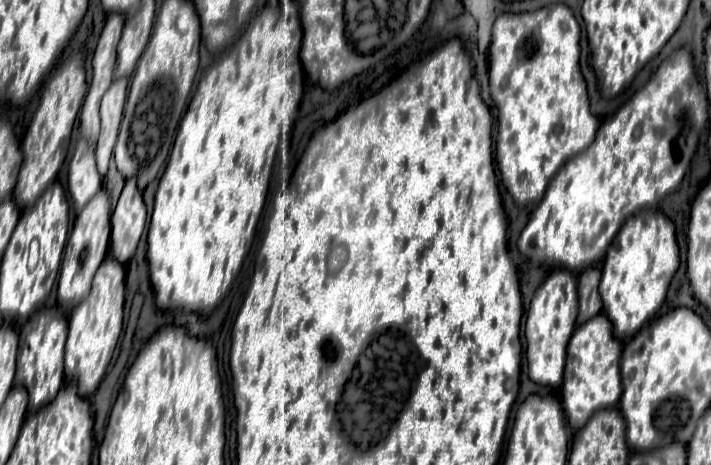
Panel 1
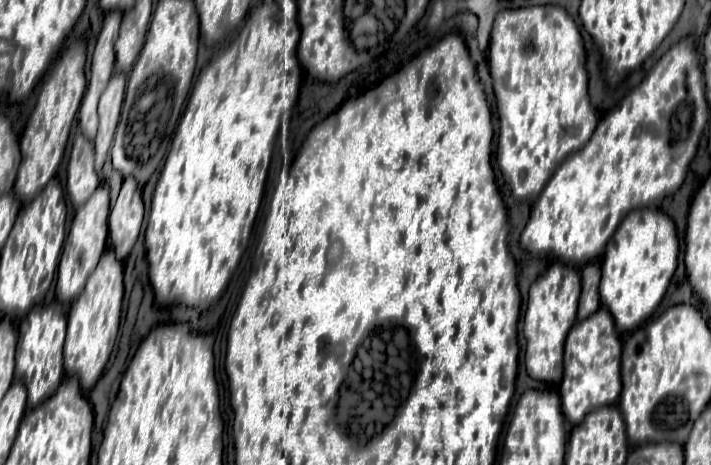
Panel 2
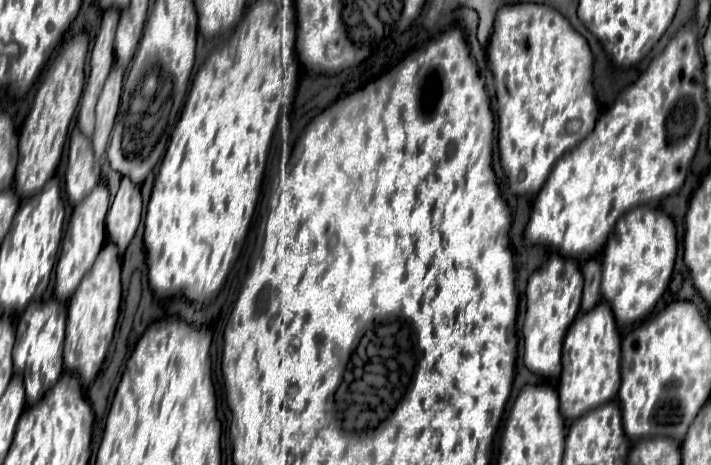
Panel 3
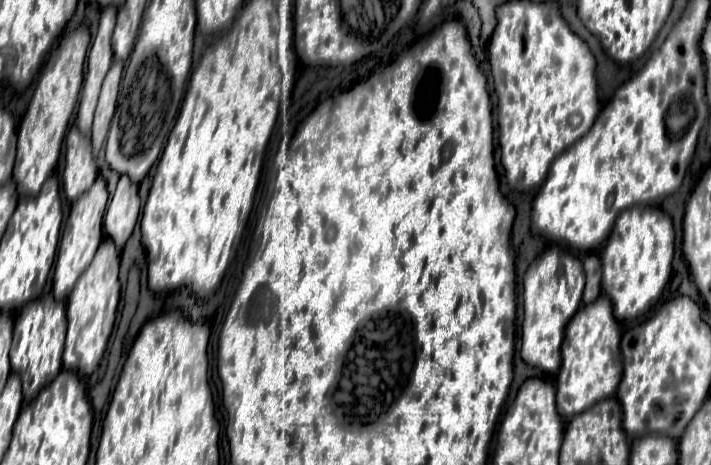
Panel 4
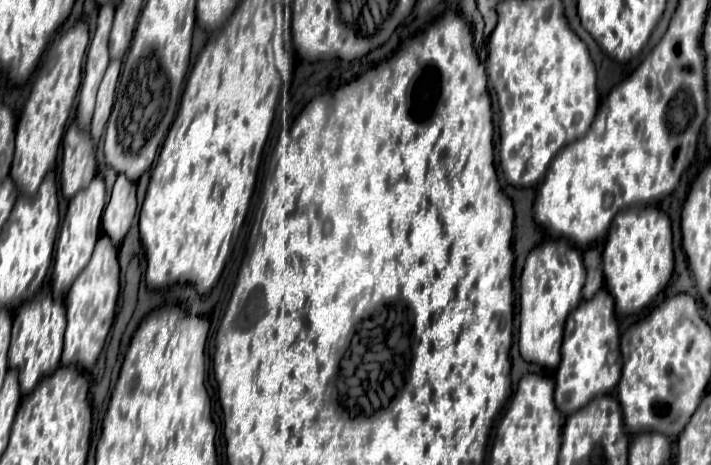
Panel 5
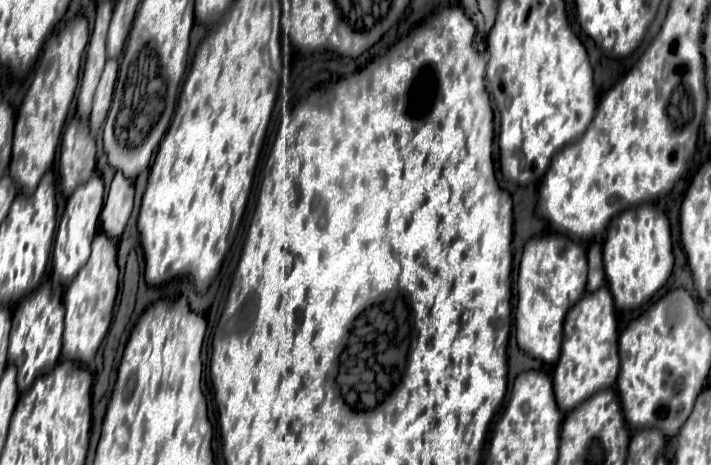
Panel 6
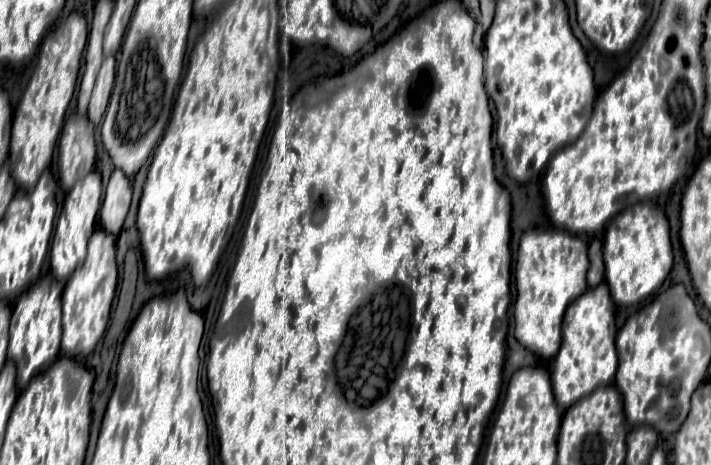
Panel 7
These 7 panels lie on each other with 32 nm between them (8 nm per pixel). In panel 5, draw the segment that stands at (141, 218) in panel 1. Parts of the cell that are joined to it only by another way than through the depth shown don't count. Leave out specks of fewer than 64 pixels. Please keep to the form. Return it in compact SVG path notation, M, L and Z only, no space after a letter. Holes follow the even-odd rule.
M118 174L110 200L102 214L102 228L104 234L114 240L116 246L120 246L124 234L130 228L130 222L136 212L136 186L126 176Z

